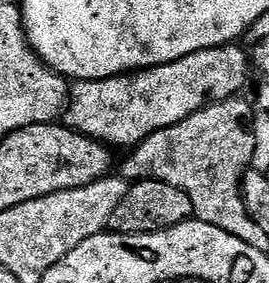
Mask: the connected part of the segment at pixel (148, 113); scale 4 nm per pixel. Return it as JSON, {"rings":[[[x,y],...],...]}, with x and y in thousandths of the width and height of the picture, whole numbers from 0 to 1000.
{"rings":[[[840,159],[755,173],[740,187],[710,187],[665,216],[636,216],[621,230],[543,237],[535,251],[498,251],[476,265],[431,265],[409,279],[305,279],[275,290],[249,367],[249,435],[275,463],[305,463],[346,491],[372,491],[431,519],[491,527],[532,502],[561,470],[591,470],[591,456],[621,456],[636,442],[665,442],[695,413],[747,392],[784,364],[870,346],[881,322],[911,293],[911,233],[933,223],[933,194],[896,159]]]}

